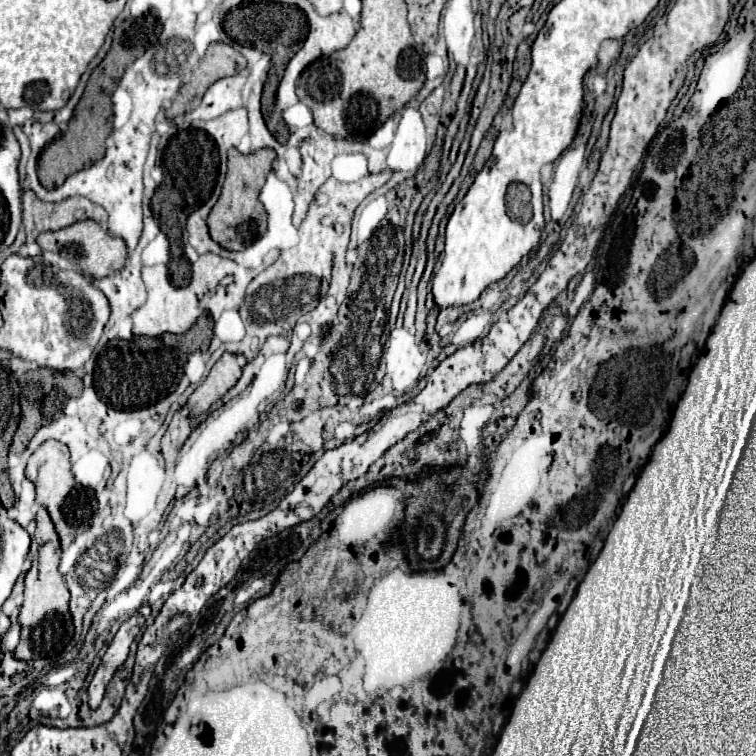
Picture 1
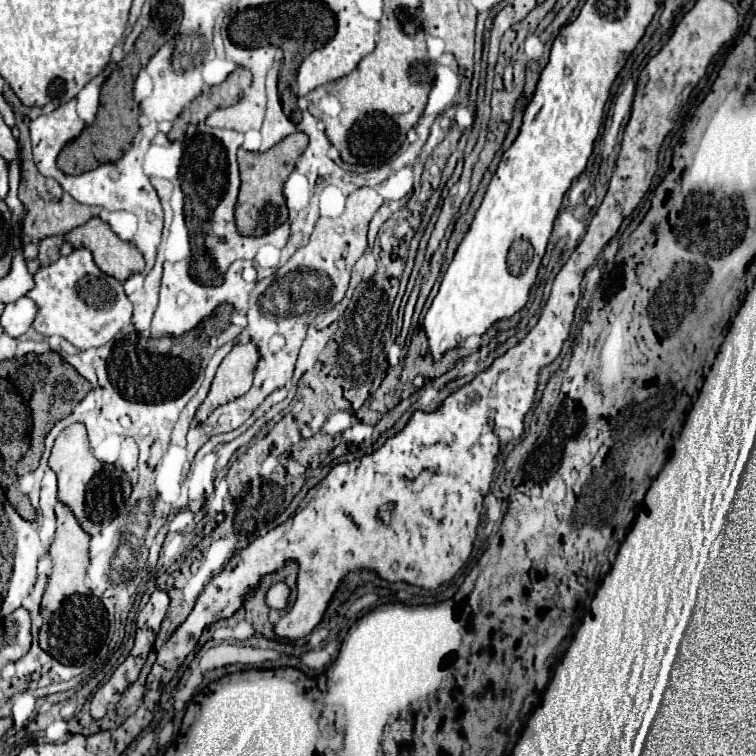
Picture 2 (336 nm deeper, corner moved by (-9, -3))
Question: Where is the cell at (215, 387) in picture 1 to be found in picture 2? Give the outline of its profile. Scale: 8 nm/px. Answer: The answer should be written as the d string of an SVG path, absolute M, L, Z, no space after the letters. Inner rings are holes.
M237 343L219 365L207 401L203 401L203 405L197 409L195 419L203 421L217 407L245 395L253 385L253 371L257 361L259 361L259 351L253 343L247 345Z

